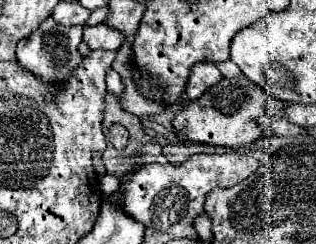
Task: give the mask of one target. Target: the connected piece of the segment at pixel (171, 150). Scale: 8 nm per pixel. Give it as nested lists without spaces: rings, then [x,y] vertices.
[[[178,143],[178,145],[164,145],[162,155],[166,155],[168,163],[180,165],[186,163],[196,153],[228,153],[228,147],[208,147],[208,145],[192,145],[192,143]]]

